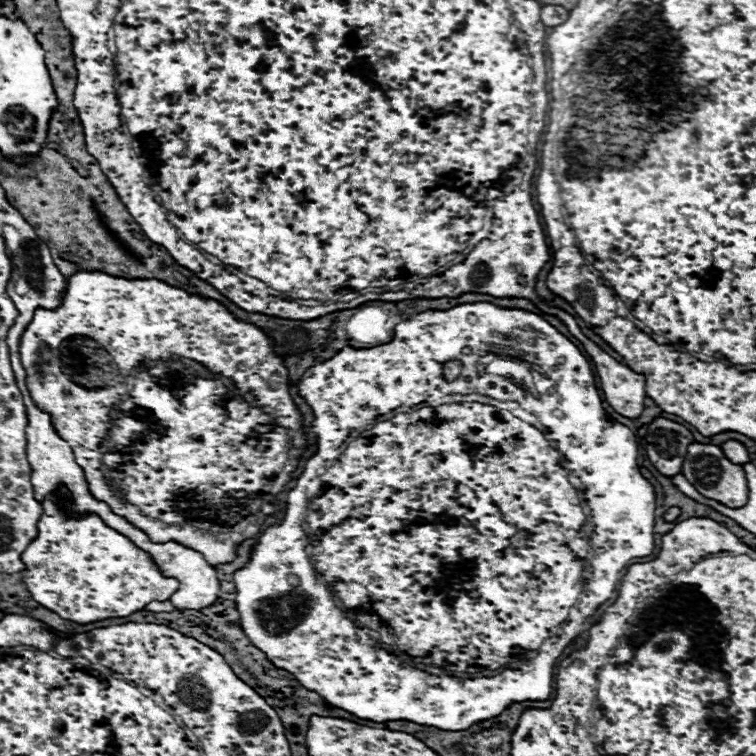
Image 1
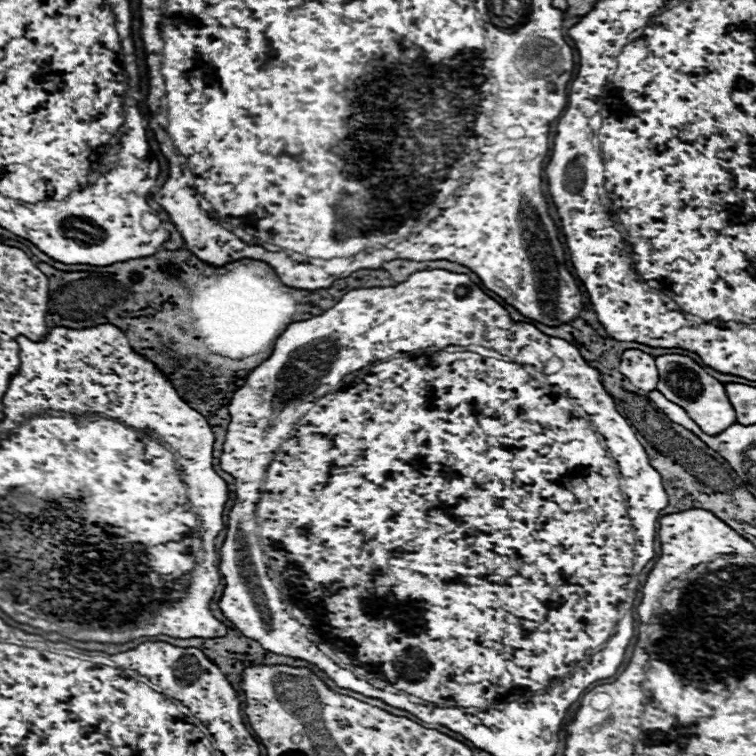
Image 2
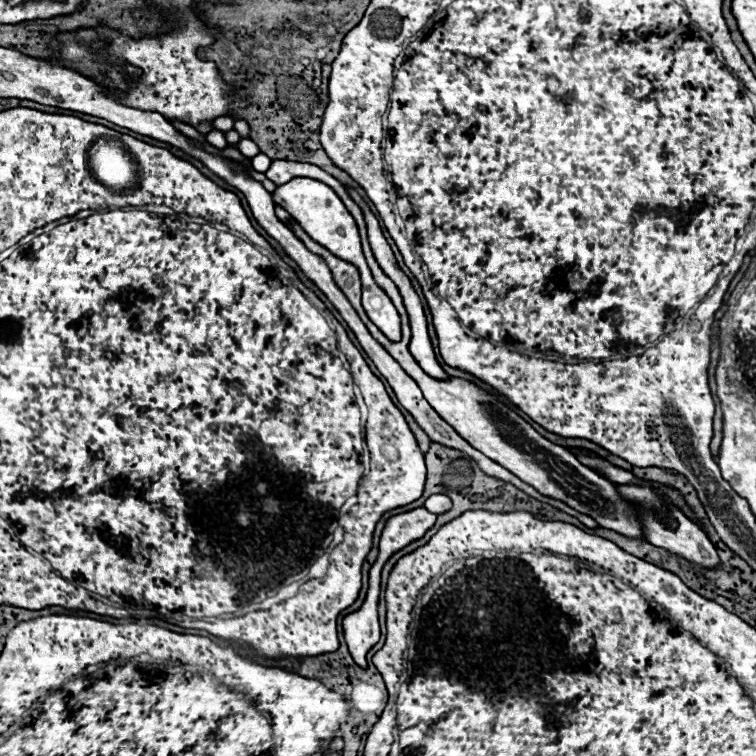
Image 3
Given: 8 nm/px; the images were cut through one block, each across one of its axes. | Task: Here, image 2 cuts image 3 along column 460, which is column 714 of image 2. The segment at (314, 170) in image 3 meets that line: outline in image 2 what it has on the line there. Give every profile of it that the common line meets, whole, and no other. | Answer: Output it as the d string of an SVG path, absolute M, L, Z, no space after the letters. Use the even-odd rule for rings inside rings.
M668 354L656 358L658 368L658 392L662 392L670 402L678 404L680 408L686 408L686 414L710 436L718 436L722 430L732 426L734 420L734 408L726 396L724 386L704 372L702 366L698 366L692 358L680 356L680 354Z

